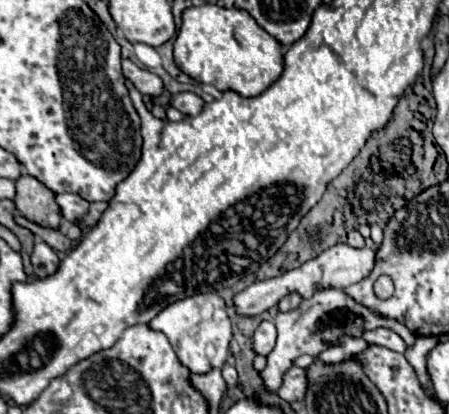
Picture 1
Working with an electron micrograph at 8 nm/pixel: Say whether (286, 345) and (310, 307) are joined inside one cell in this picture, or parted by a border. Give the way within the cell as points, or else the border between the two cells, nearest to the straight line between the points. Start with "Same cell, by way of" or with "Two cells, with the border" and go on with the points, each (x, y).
Same cell, by way of (299, 327)

